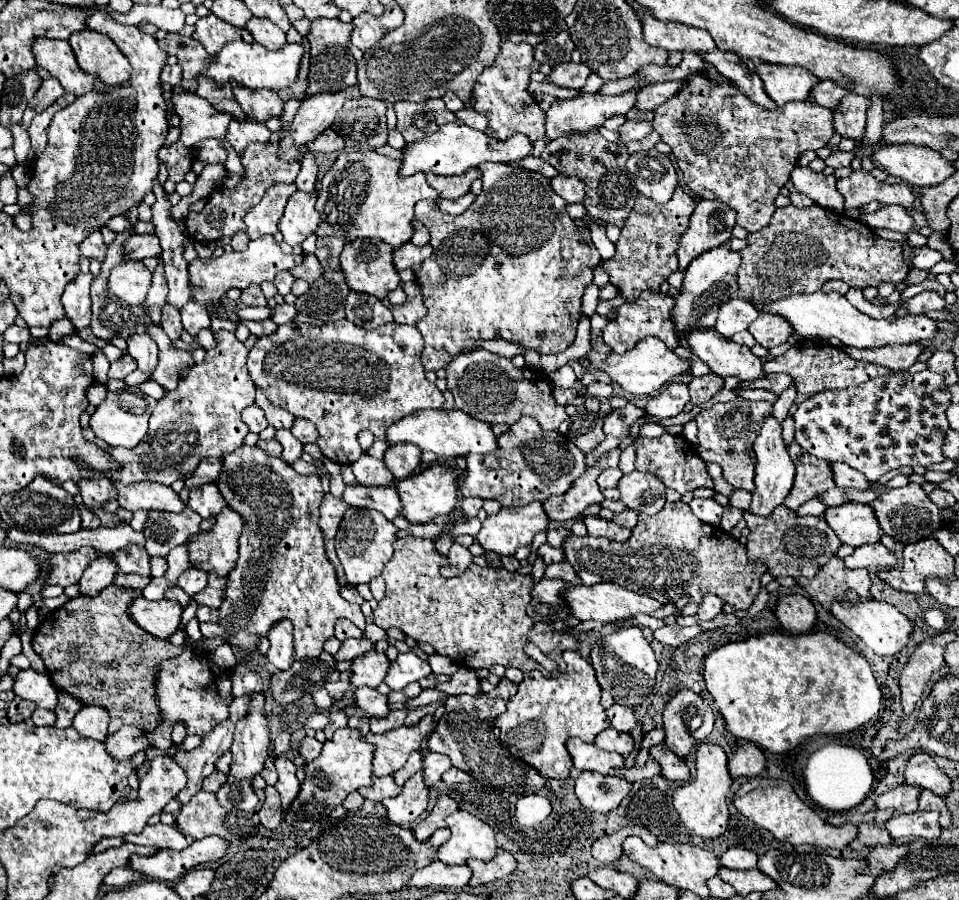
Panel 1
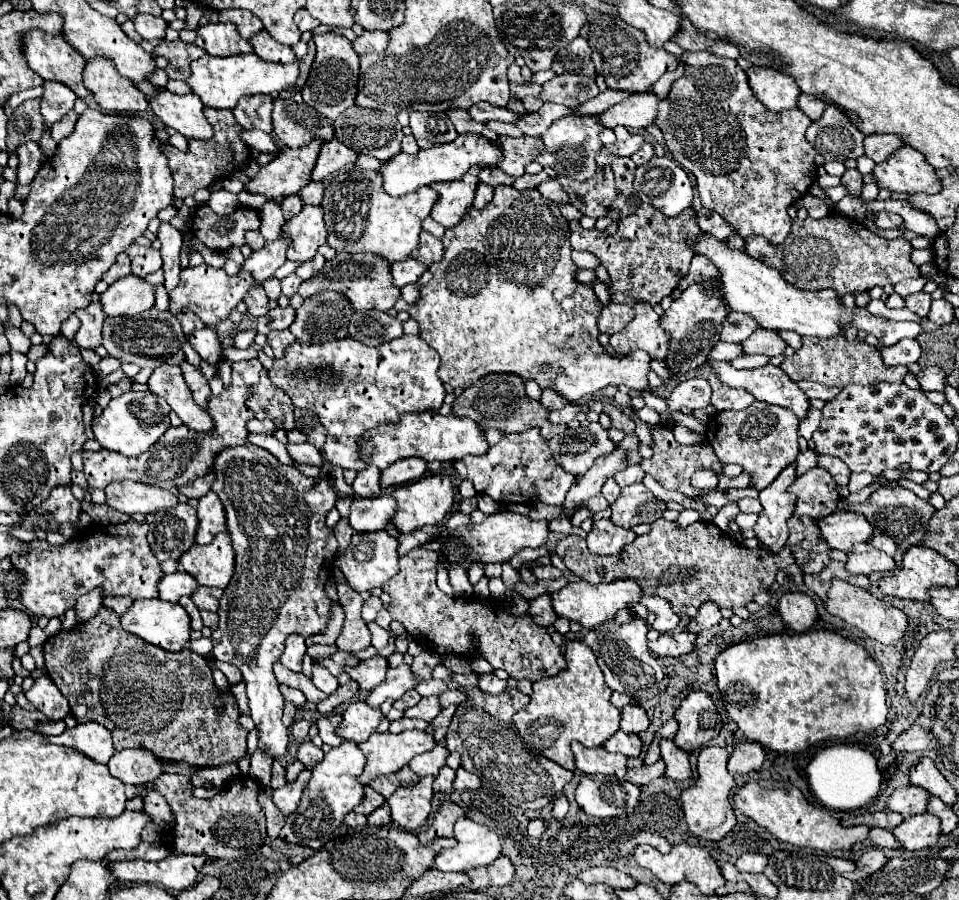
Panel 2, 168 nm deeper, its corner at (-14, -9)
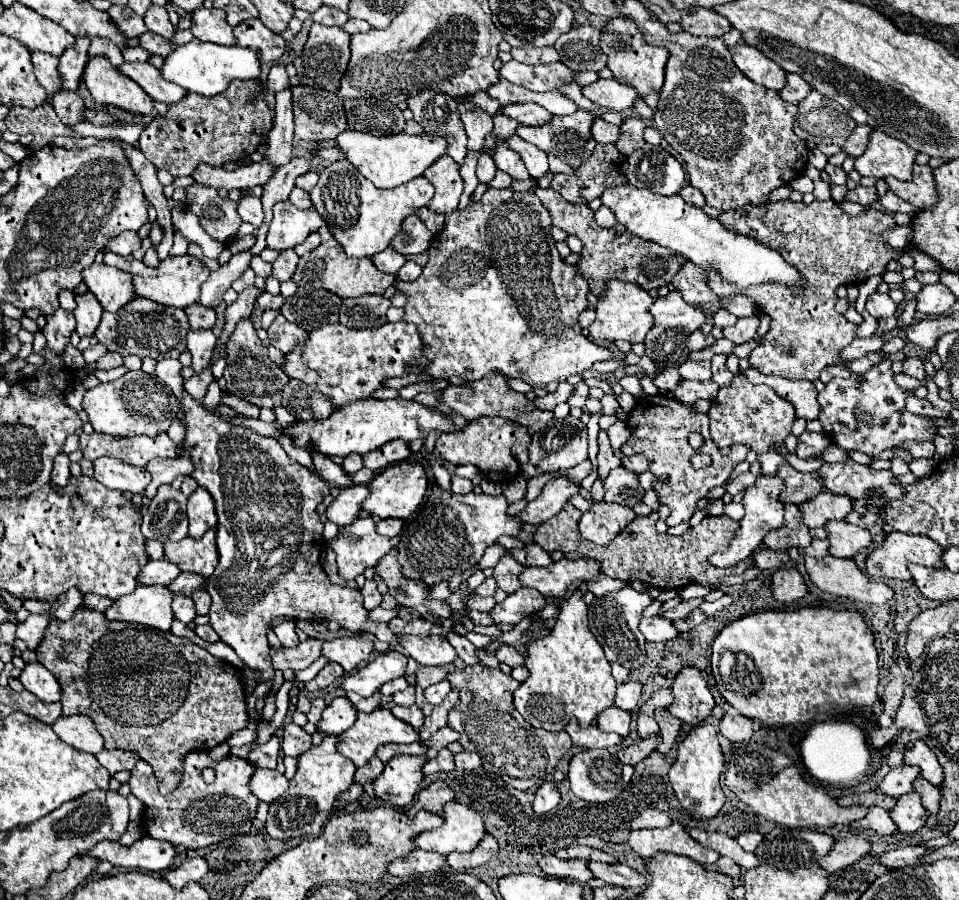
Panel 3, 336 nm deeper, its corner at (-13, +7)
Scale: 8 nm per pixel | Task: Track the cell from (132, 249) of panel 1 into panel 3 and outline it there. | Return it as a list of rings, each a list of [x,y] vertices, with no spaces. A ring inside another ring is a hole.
[[[123,232],[121,236],[113,238],[113,242],[107,244],[107,250],[117,252],[119,256],[125,256],[125,258],[129,258],[139,248],[141,248],[141,238],[135,232]]]

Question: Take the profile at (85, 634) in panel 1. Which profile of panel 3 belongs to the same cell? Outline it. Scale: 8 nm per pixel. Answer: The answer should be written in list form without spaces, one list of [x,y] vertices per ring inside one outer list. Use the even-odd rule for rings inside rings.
[[[79,608],[71,620],[51,620],[43,642],[37,646],[39,662],[49,668],[63,688],[63,714],[87,714],[105,738],[105,748],[133,750],[149,762],[159,778],[159,792],[169,794],[181,780],[181,760],[193,750],[211,750],[247,728],[249,716],[241,674],[235,666],[211,656],[189,638],[177,638],[149,626],[131,622],[111,622],[103,612]]]

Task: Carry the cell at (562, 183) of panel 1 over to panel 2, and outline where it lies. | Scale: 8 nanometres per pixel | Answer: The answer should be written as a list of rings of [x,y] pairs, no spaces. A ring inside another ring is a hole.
[[[546,180],[546,182],[540,182],[538,184],[538,190],[550,198],[550,200],[556,200],[556,202],[566,202],[568,196],[562,192],[562,186],[558,180]]]

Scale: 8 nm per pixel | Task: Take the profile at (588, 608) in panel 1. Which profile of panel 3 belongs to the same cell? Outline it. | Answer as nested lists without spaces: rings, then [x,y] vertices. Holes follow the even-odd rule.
[[[591,558],[553,562],[545,568],[525,568],[521,574],[523,586],[539,590],[545,598],[561,598],[573,582],[595,582],[601,574],[601,564]]]

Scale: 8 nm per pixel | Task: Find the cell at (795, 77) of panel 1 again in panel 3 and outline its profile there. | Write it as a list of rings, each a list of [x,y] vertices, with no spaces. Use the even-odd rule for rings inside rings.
[[[737,44],[737,46],[731,46],[731,52],[733,52],[733,62],[737,64],[737,68],[755,84],[761,84],[777,92],[785,88],[787,74],[767,56],[763,56],[757,48],[747,44]]]

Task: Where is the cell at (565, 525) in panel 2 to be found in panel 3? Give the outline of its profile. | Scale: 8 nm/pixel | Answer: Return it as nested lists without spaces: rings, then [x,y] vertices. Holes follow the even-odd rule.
[[[567,476],[549,480],[543,486],[543,492],[537,496],[537,500],[529,502],[529,506],[521,514],[517,514],[517,518],[525,524],[541,524],[557,516],[579,492],[581,492],[581,484],[573,482]]]

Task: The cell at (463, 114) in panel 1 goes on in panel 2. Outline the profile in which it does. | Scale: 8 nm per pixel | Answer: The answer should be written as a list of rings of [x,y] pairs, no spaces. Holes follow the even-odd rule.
[[[488,122],[488,128],[492,128],[498,136],[522,136],[522,130],[516,124],[504,124],[504,122]]]

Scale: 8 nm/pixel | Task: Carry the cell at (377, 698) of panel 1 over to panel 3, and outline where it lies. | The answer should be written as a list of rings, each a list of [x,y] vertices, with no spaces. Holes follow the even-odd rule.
[[[339,696],[325,708],[317,724],[317,730],[325,734],[343,734],[347,728],[353,726],[355,720],[357,720],[357,708],[351,704],[349,698]]]

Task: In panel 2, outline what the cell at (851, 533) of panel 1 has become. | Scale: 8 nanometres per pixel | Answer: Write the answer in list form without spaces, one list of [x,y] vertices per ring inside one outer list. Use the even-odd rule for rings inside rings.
[[[836,510],[834,514],[818,520],[820,536],[830,544],[830,548],[850,552],[854,544],[868,542],[874,534],[874,528],[870,528],[870,522],[856,512],[848,510]]]

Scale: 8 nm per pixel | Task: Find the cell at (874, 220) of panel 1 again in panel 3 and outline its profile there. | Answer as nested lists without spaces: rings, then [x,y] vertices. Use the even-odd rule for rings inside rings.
[[[857,184],[853,190],[849,190],[847,200],[851,200],[851,202],[859,202],[859,204],[863,204],[863,206],[873,206],[873,202],[879,200],[879,194],[877,194],[875,186],[867,188],[867,186]]]

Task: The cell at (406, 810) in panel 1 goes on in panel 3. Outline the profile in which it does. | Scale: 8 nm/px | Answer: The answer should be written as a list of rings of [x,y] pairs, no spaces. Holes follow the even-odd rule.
[[[395,756],[385,766],[383,774],[373,782],[379,800],[393,806],[409,806],[423,780],[423,756]]]

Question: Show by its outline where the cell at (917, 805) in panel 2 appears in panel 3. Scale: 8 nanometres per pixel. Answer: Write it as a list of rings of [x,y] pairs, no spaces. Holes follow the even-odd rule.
[[[901,764],[897,768],[893,768],[879,784],[881,792],[887,794],[887,796],[893,796],[895,800],[901,798],[903,794],[909,794],[913,792],[913,782],[915,778],[919,776],[919,768],[913,768],[913,766],[907,766],[907,764]]]

